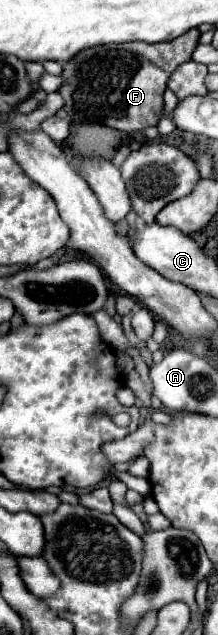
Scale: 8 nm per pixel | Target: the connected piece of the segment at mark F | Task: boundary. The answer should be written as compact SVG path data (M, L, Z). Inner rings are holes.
M195 28L171 42L125 42L97 46L75 54L71 62L65 62L65 70L61 74L63 86L59 90L71 122L97 122L125 134L155 126L159 122L159 108L163 108L167 80L179 64L191 60L199 34L201 32Z

